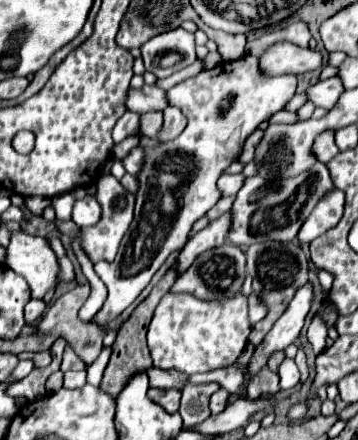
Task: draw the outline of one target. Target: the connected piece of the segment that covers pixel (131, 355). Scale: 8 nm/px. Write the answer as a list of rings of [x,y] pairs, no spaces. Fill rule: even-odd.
[[[170,267],[170,269],[166,271],[166,275],[156,283],[156,287],[152,289],[152,293],[132,311],[132,315],[128,317],[128,321],[120,327],[120,331],[118,331],[114,343],[112,343],[112,355],[110,355],[108,367],[106,367],[106,371],[104,371],[102,385],[100,385],[100,389],[106,391],[106,393],[110,393],[112,397],[116,397],[116,395],[124,389],[126,381],[128,381],[134,373],[144,371],[144,369],[148,369],[148,367],[152,365],[152,361],[150,361],[150,351],[148,351],[148,347],[146,347],[146,325],[150,323],[150,317],[154,315],[154,309],[156,309],[158,301],[162,299],[162,295],[166,295],[166,293],[170,291],[170,287],[172,287],[172,283],[176,281],[176,277],[178,277],[178,271]]]

